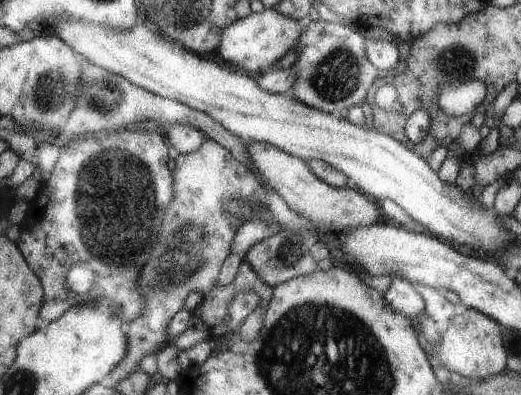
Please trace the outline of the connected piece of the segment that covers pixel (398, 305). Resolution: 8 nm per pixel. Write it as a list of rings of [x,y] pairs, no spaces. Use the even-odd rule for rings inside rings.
[[[391,277],[390,284],[383,293],[383,298],[384,302],[388,304],[388,308],[396,314],[416,318],[416,314],[424,312],[422,297],[412,290],[410,282],[404,278]]]

